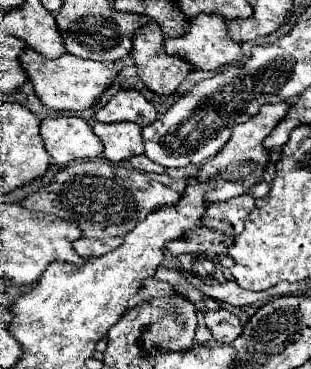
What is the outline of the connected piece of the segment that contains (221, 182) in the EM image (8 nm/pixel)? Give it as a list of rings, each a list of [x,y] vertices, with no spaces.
[[[295,99],[263,105],[257,115],[251,115],[245,123],[233,127],[229,143],[213,159],[203,163],[197,173],[199,181],[215,179],[215,189],[207,193],[207,201],[229,201],[237,195],[245,195],[249,191],[249,187],[253,187],[257,181],[263,179],[267,167],[271,165],[271,149],[267,151],[263,141],[273,131],[273,127],[287,115],[287,111],[293,107],[293,101]]]

